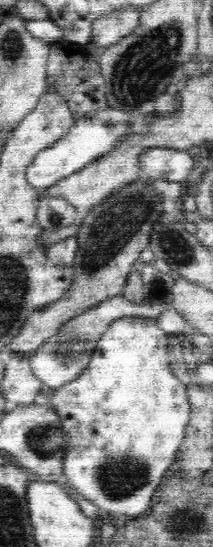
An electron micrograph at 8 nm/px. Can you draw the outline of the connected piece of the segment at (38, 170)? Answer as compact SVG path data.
M90 116L75 118L75 123L71 130L53 143L53 146L44 148L37 154L33 163L27 166L27 182L39 191L59 182L62 178L81 170L92 160L104 156L113 147L116 147L126 136L132 135L128 122L118 123L116 125L105 125L101 121L91 119Z

